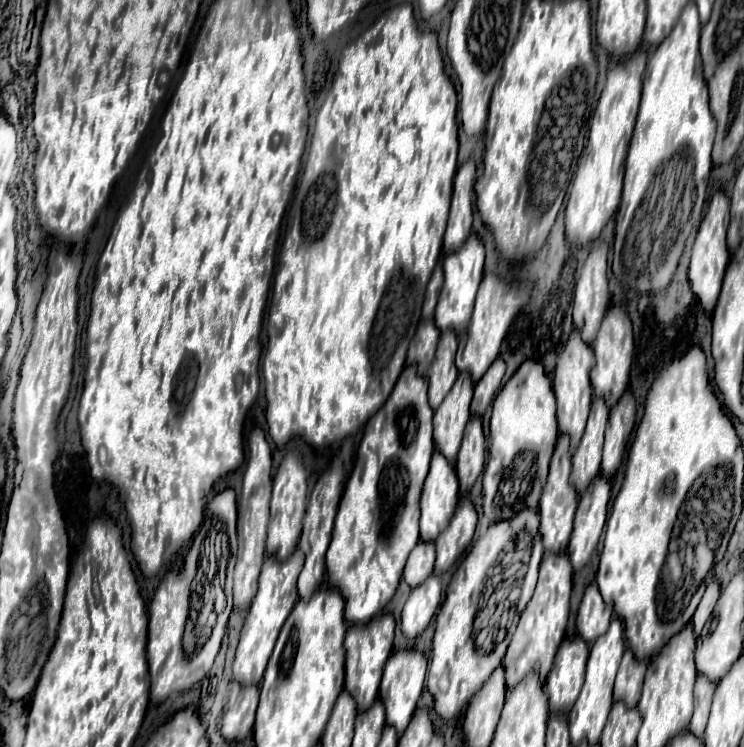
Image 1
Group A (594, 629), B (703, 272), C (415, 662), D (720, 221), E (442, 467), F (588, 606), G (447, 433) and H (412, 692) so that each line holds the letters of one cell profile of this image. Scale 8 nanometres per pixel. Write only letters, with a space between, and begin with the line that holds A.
A F
B D
C H
E
G

